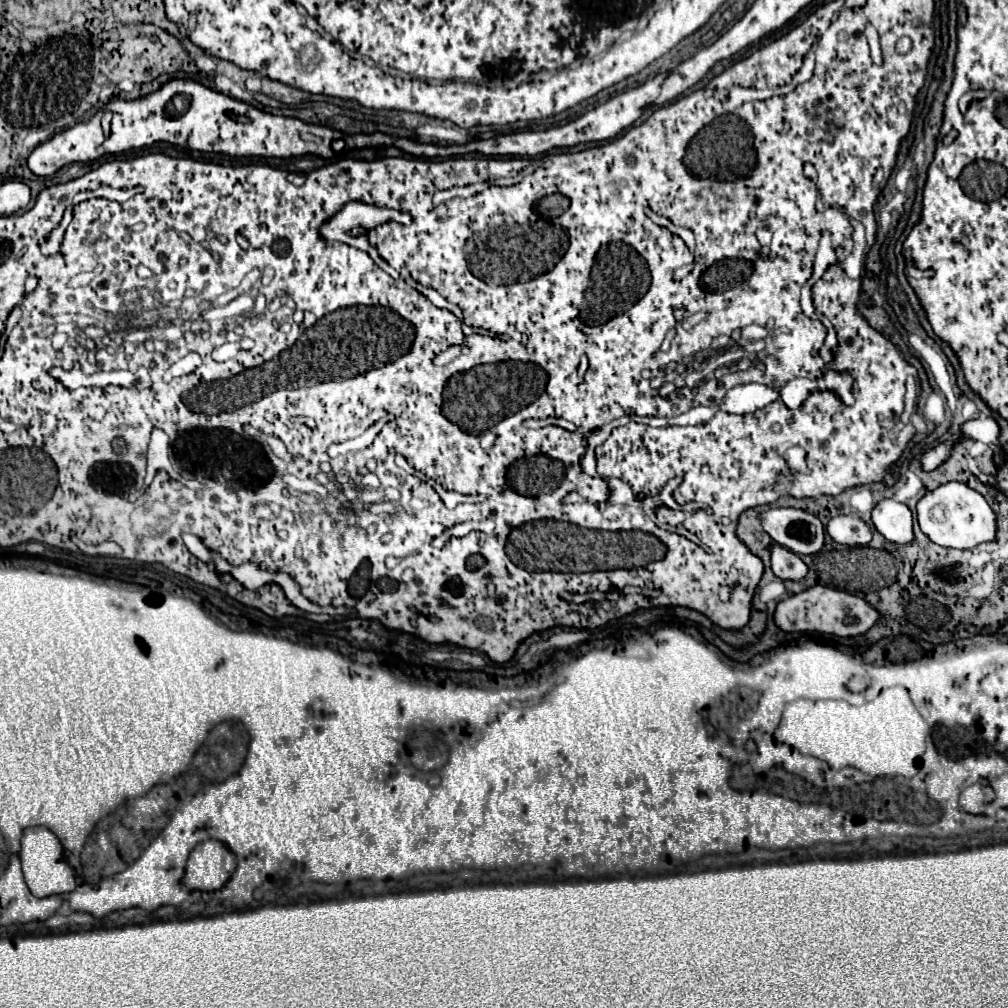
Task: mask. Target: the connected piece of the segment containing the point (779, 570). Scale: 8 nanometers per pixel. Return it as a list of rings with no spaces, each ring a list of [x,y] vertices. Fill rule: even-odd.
[[[768,546],[772,554],[772,572],[780,580],[802,580],[808,572],[808,566],[800,560],[798,554],[794,554],[788,548],[782,546]]]

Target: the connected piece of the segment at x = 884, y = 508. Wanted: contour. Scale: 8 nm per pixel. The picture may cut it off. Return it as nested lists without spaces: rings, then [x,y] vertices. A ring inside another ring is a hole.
[[[880,500],[872,510],[872,522],[876,530],[890,542],[906,544],[912,542],[912,512],[906,504],[900,504],[898,500]]]

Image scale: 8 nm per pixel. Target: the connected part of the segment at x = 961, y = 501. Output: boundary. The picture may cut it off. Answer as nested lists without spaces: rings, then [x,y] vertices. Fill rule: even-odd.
[[[946,482],[926,492],[918,506],[918,522],[922,532],[936,544],[946,548],[974,548],[982,542],[994,540],[996,516],[982,494],[960,482]]]

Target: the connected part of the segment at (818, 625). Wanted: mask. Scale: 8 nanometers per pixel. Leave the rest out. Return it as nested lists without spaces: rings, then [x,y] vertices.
[[[812,586],[778,602],[774,622],[784,632],[820,632],[834,636],[858,636],[876,624],[880,614],[862,598],[828,586]]]

